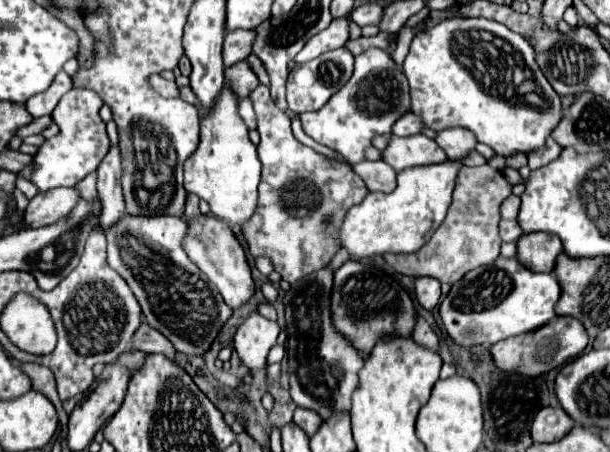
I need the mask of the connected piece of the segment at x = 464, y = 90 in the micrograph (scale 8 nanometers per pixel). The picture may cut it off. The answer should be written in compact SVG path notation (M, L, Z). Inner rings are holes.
M479 16L479 18L451 18L451 20L445 20L445 22L437 24L437 26L433 26L433 28L427 30L427 32L419 32L419 34L413 38L411 50L409 50L409 54L407 54L405 62L403 62L403 72L405 72L405 76L407 76L407 80L409 80L409 86L411 86L411 112L417 114L417 116L425 122L427 128L439 132L439 130L445 130L445 128L463 126L463 128L475 132L475 136L477 136L479 142L491 146L499 156L505 156L505 158L511 156L511 154L517 154L517 152L529 154L529 152L541 148L541 146L545 144L545 140L551 136L553 128L561 122L561 116L563 116L561 96L551 88L551 84L549 84L547 78L543 76L543 72L537 68L533 46L531 46L521 34L509 30L505 24L495 22L495 20L487 20L487 18L481 18L481 16Z

